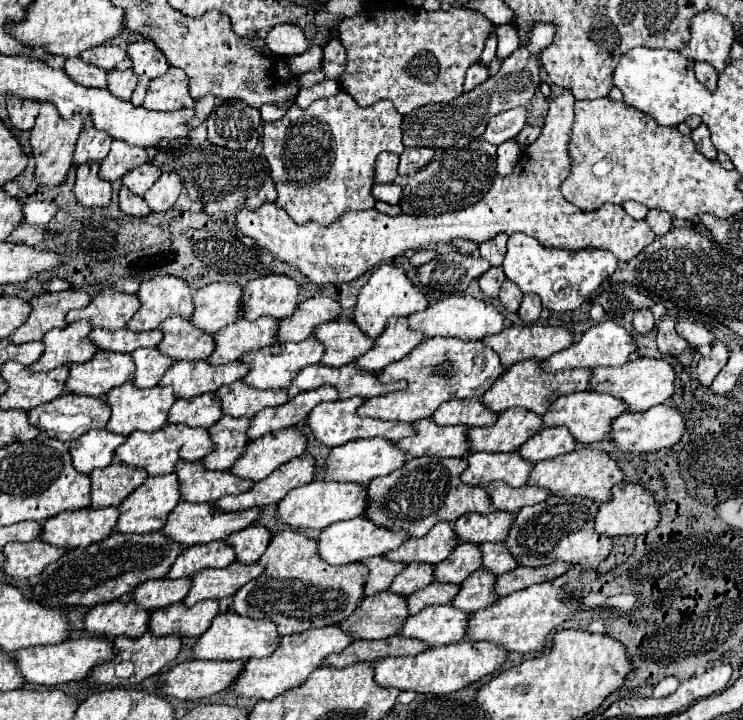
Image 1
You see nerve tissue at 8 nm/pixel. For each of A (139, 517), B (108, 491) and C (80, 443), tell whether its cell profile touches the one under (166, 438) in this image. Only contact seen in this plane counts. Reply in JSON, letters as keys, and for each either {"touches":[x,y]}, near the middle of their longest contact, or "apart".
{"A":{"touches":[162,475]},"B":{"touches":[133,466]},"C":{"touches":[118,447]}}

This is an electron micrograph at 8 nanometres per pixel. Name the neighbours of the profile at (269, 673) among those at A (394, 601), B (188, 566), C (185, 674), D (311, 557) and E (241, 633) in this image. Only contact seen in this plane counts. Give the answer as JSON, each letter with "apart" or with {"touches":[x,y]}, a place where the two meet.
{"A":{"touches":[347,631]},"B":"apart","C":{"touches":[238,676]},"D":{"touches":[310,629]},"E":{"touches":[266,656]}}

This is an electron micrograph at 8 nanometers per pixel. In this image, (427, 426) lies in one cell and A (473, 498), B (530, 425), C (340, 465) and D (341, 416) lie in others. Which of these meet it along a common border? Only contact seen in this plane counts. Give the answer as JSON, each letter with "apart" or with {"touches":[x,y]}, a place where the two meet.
{"A":{"touches":[438,456]},"B":{"touches":[468,439]},"C":{"touches":[402,450]},"D":{"touches":[410,435]}}

